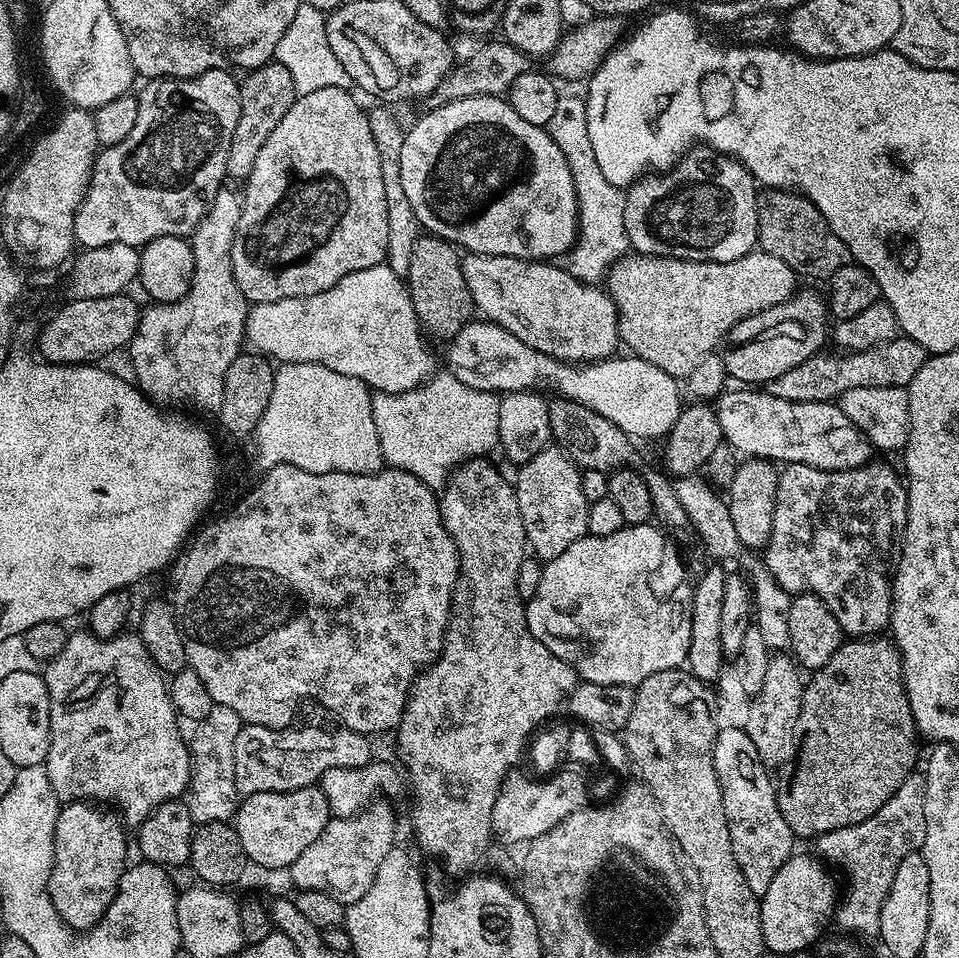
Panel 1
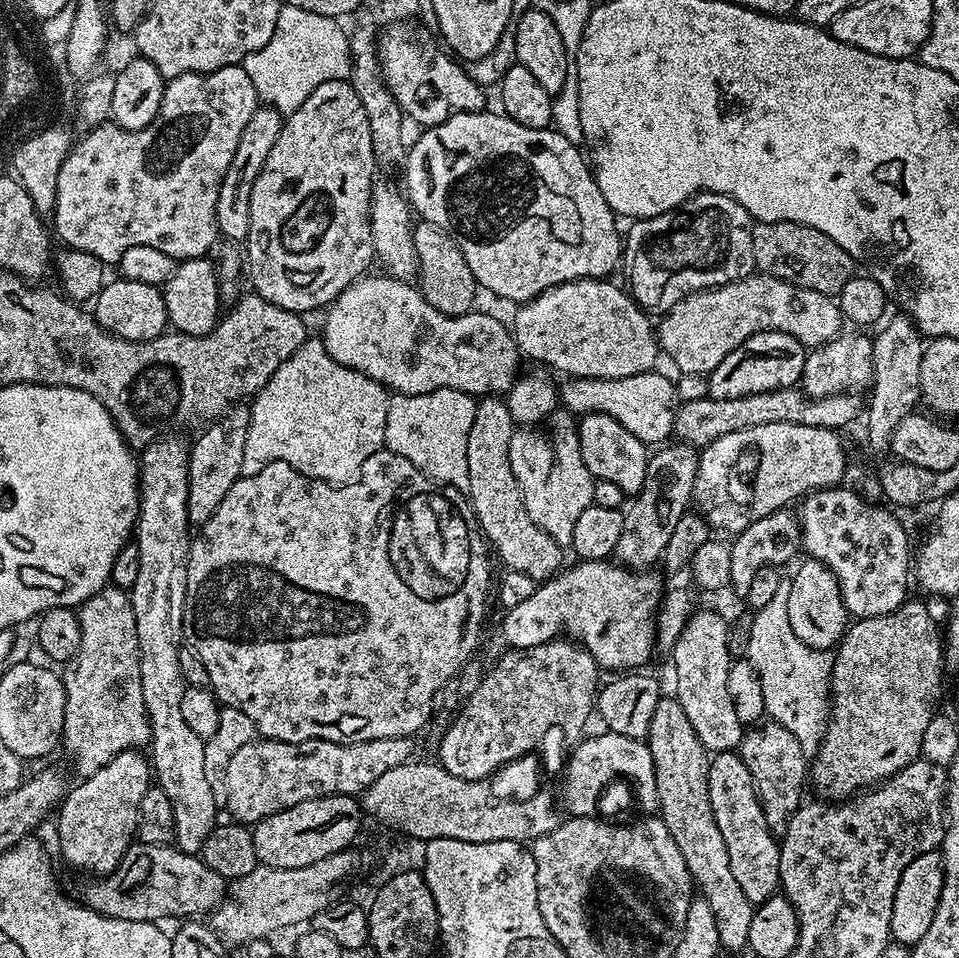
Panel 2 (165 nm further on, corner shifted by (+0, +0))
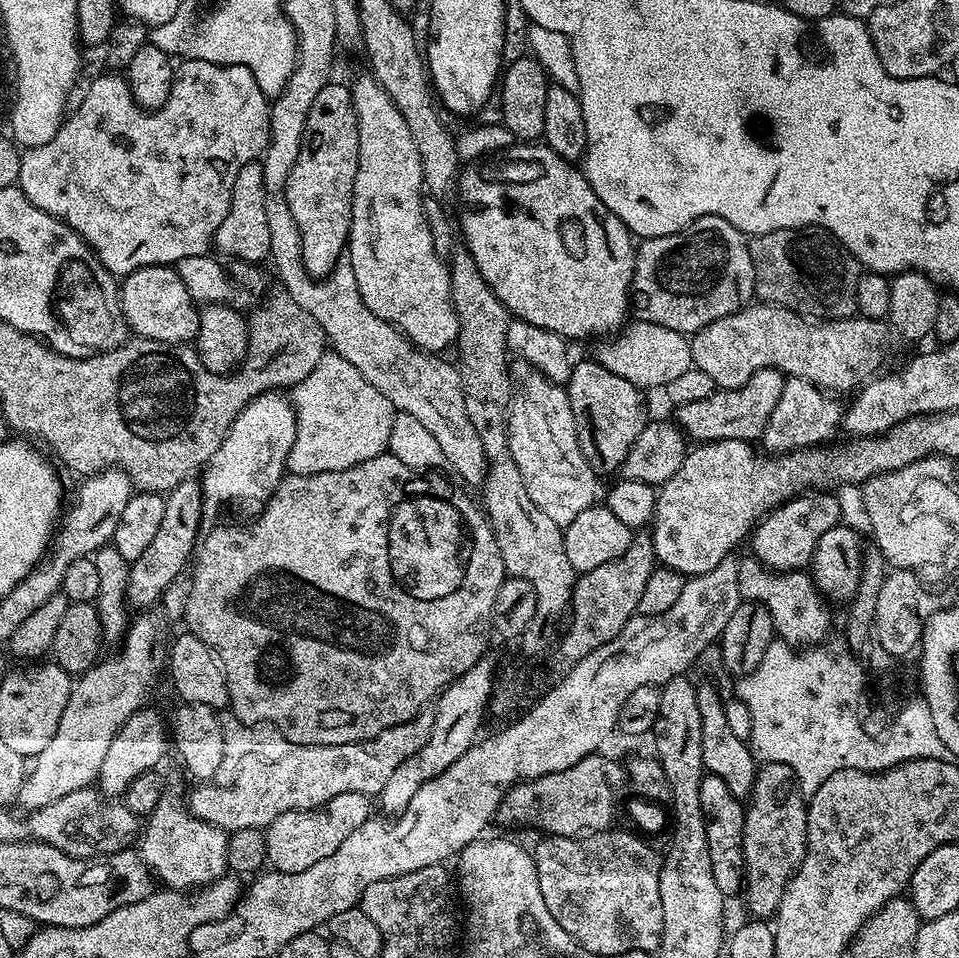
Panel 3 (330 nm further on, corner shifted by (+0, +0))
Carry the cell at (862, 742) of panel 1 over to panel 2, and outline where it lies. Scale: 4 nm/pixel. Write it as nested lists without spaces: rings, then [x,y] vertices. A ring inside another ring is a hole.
[[[909,598],[898,610],[890,614],[882,614],[874,618],[853,619],[843,638],[834,649],[832,658],[832,683],[830,685],[830,711],[828,723],[824,734],[820,738],[820,747],[816,749],[810,760],[810,784],[816,787],[817,797],[828,802],[843,802],[859,793],[861,790],[871,789],[881,782],[889,780],[894,774],[898,774],[906,766],[910,766],[916,760],[921,759],[923,750],[923,734],[930,724],[932,717],[938,712],[936,703],[940,700],[940,664],[942,668],[942,632],[936,629],[936,620],[928,613],[928,608],[920,600]]]

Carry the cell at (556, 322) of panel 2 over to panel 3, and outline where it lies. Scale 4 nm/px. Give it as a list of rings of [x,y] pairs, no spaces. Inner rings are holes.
[[[639,318],[625,323],[622,330],[611,338],[605,339],[594,352],[594,358],[610,374],[618,374],[618,378],[626,378],[635,388],[662,390],[674,378],[686,374],[686,370],[694,367],[692,362],[692,341],[685,333],[678,330],[666,330],[666,326],[658,326],[654,322],[646,322]]]

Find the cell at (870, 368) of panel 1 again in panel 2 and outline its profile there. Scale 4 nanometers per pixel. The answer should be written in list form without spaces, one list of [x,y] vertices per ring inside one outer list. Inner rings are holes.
[[[799,387],[779,388],[763,391],[762,394],[743,395],[742,398],[714,399],[704,397],[691,402],[682,402],[677,407],[673,433],[683,443],[695,448],[703,448],[726,434],[753,426],[770,425],[771,422],[793,422],[794,425],[818,426],[819,428],[843,429],[862,412],[859,395],[845,394],[827,396],[822,399],[806,397]]]

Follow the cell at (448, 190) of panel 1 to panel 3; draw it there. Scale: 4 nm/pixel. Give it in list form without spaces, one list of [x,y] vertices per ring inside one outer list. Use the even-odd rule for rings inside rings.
[[[516,142],[491,162],[465,167],[459,173],[458,196],[468,203],[461,206],[458,218],[459,231],[464,231],[465,236],[463,247],[478,262],[486,286],[498,294],[498,302],[515,319],[542,326],[542,330],[550,330],[569,342],[587,336],[607,337],[625,323],[636,265],[634,237],[594,194],[575,163],[563,160],[543,143]]]

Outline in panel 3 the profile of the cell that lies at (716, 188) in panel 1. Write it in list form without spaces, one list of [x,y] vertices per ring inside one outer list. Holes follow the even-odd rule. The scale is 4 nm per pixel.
[[[703,216],[690,226],[677,228],[665,236],[641,239],[636,248],[636,265],[632,275],[630,308],[639,319],[666,326],[666,330],[678,330],[685,334],[701,332],[710,322],[726,318],[739,308],[753,303],[756,290],[754,266],[748,249],[749,237],[739,232],[726,218]]]

